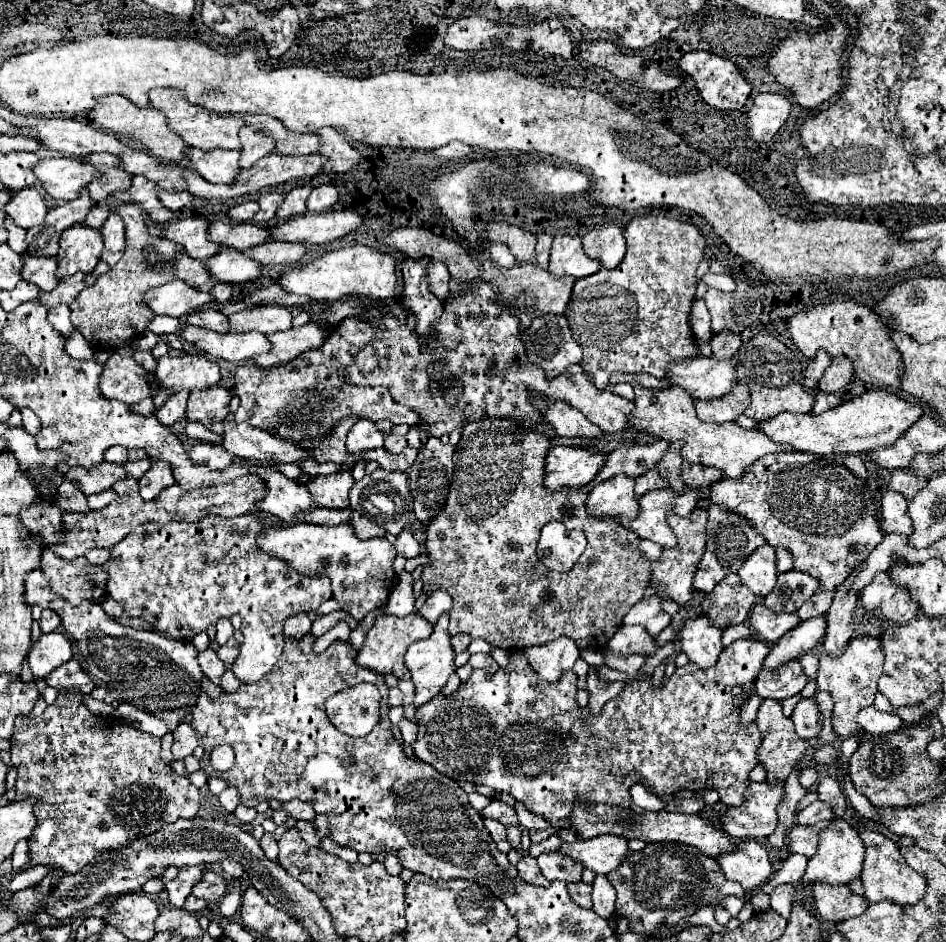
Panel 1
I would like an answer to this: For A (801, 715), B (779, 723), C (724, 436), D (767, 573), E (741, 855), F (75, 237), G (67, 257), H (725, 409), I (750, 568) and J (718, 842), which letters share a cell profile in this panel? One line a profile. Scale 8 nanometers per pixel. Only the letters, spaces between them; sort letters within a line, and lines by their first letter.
A
B
C
D I
E
F G
H
J

